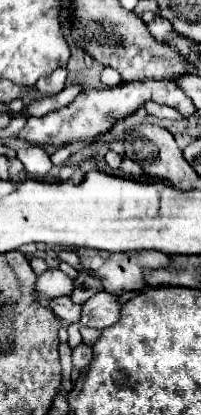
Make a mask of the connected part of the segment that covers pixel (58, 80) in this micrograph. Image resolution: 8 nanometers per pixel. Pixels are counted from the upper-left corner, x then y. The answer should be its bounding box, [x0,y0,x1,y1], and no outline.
[36,67,68,95]

